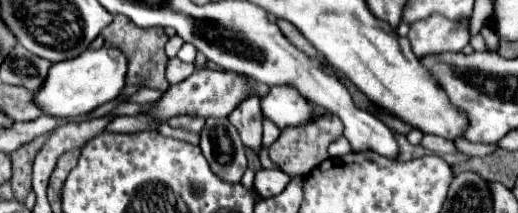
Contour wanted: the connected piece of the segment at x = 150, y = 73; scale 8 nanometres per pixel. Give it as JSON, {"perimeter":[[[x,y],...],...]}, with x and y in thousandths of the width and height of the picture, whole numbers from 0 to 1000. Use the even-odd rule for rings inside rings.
{"perimeter":[[[220,75],[216,113],[197,141],[197,169],[205,178],[205,216],[224,216],[247,263],[247,394],[274,394],[282,413],[305,413],[324,423],[324,385],[317,366],[324,263],[317,254],[317,207],[324,197],[324,169],[313,131],[266,131],[251,85],[243,75]]]}

